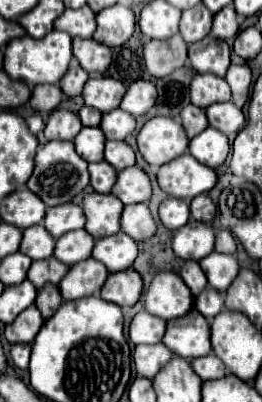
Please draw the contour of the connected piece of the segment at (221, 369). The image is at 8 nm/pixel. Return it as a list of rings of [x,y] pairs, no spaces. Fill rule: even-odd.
[[[213,353],[211,355],[205,355],[205,357],[197,357],[191,361],[191,367],[193,371],[203,379],[203,381],[209,381],[209,379],[221,379],[227,369],[225,365],[221,363],[221,359],[217,359]]]

